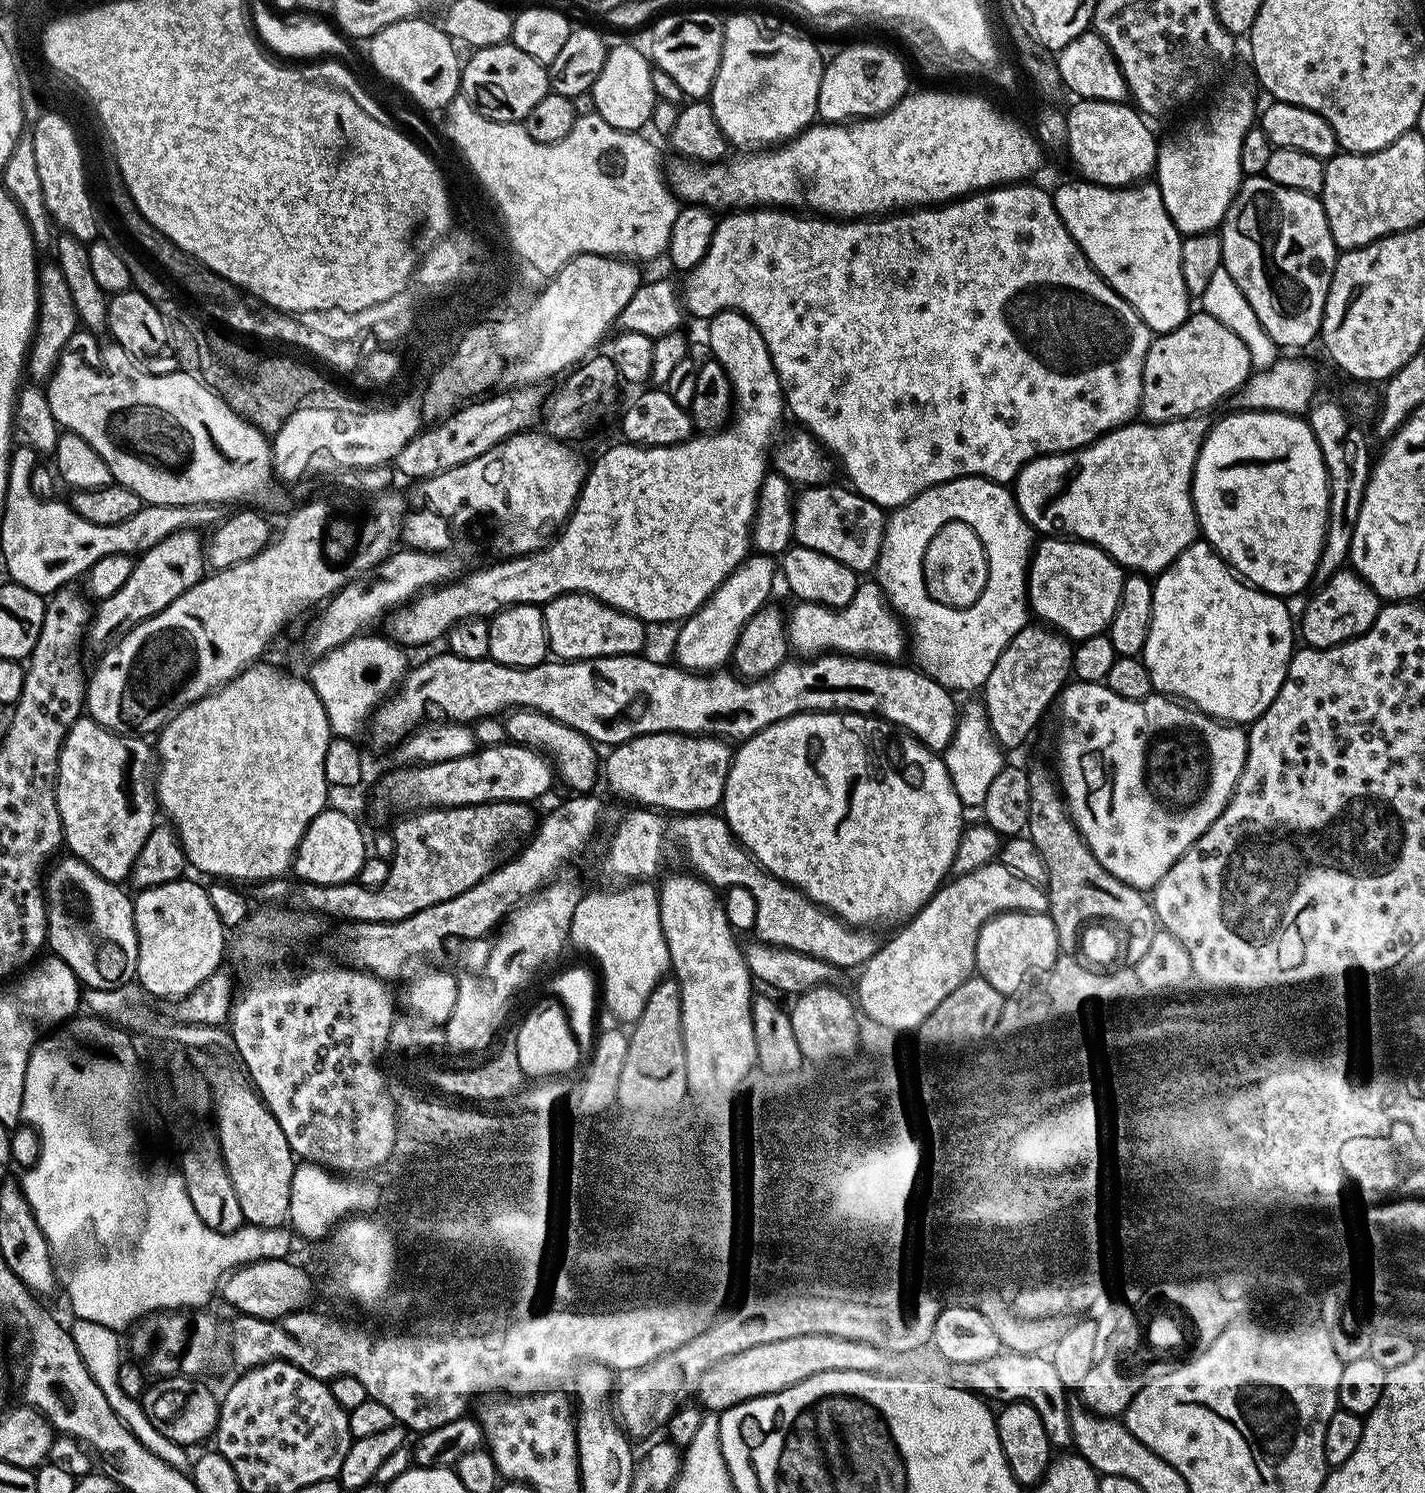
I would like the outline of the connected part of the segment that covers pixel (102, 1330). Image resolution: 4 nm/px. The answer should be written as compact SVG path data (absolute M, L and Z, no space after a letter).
M73 1319L70 1324L70 1331L74 1344L78 1348L78 1354L81 1355L82 1362L85 1363L86 1370L90 1372L90 1378L94 1378L94 1382L98 1384L98 1390L102 1390L102 1394L106 1396L106 1402L110 1404L110 1410L114 1410L114 1414L118 1416L120 1421L132 1431L134 1438L138 1440L146 1448L153 1452L160 1460L165 1460L173 1468L183 1469L189 1463L188 1456L181 1445L170 1442L170 1438L166 1438L162 1434L158 1434L158 1430L154 1430L154 1426L146 1418L143 1403L139 1399L136 1400L132 1396L124 1393L122 1377L119 1374L119 1368L122 1363L120 1357L120 1339L121 1337L112 1328L106 1326L98 1326L98 1322L86 1322L85 1320Z

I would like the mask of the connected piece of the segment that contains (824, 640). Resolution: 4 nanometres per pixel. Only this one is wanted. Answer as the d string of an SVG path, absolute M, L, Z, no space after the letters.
M869 582L861 583L857 587L854 598L845 608L826 608L822 604L810 604L800 602L795 605L793 612L787 613L788 643L793 649L796 648L801 657L811 658L821 654L843 654L845 656L859 656L861 658L875 658L885 662L896 662L901 659L900 655L906 652L906 628L899 616L888 602L888 597L880 589L879 584Z

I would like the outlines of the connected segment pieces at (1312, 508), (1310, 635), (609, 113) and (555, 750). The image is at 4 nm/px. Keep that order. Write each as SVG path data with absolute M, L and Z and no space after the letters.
M1236 410L1233 416L1224 416L1215 425L1209 427L1200 453L1196 459L1196 469L1192 475L1192 504L1196 508L1196 523L1203 539L1212 545L1217 554L1233 572L1239 574L1253 588L1261 592L1269 592L1272 596L1289 598L1300 592L1309 583L1313 583L1316 575L1316 563L1322 554L1322 542L1328 525L1328 475L1322 462L1322 450L1318 450L1318 442L1310 430L1307 419L1290 412L1258 412L1255 410Z
M1341 570L1331 576L1325 584L1315 589L1317 592L1308 600L1304 613L1298 616L1298 632L1304 635L1303 643L1310 648L1333 648L1339 644L1350 642L1370 630L1378 618L1382 607L1380 595L1375 592L1357 572Z
M628 44L609 47L606 66L602 66L602 74L598 74L591 86L596 115L606 118L606 122L618 130L640 132L643 124L647 125L651 121L652 111L658 103L651 81L653 65L645 53L644 56Z
M517 708L507 713L503 726L507 732L507 739L513 744L522 744L526 748L534 748L537 752L548 757L554 765L557 777L564 779L564 784L576 794L588 794L598 784L598 756L597 745L588 737L570 726L560 724L546 714L536 712L532 708Z

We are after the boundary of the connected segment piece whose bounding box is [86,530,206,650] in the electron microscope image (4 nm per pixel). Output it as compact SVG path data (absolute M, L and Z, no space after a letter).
M185 530L170 534L150 550L139 553L130 578L126 578L118 594L99 601L95 605L92 622L88 625L87 647L107 649L119 640L134 626L146 622L154 614L166 610L174 598L178 598L190 586L194 586L206 575L206 548L202 543L201 533L196 530Z

